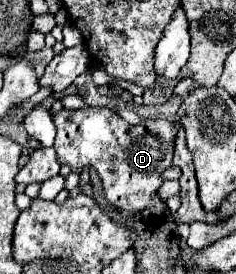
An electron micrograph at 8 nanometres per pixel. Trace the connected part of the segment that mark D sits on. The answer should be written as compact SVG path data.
M84 107L76 111L62 109L58 113L52 113L54 125L58 129L54 149L58 153L58 163L68 165L72 171L82 173L84 169L94 167L98 177L102 179L102 189L112 207L118 209L122 217L138 215L146 211L152 205L152 195L162 185L162 171L172 165L172 153L174 153L174 125L168 119L148 119L140 125L126 123L116 111L108 107Z

